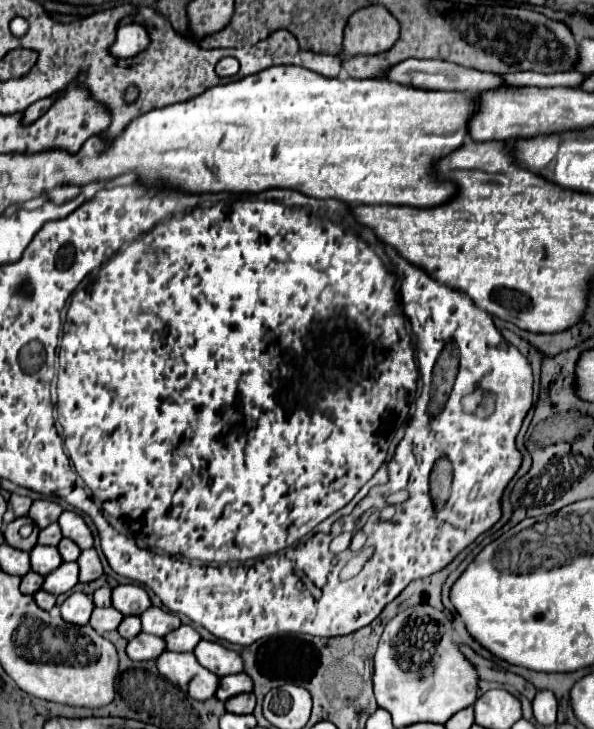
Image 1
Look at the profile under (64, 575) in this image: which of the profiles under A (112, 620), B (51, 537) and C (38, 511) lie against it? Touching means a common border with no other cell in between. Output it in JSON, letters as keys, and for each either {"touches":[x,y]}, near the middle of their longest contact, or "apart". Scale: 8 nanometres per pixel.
{"A":"apart","B":"apart","C":"apart"}

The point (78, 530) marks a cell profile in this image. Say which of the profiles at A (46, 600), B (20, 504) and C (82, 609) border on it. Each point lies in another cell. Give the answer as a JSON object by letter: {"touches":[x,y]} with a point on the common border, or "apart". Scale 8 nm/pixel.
{"A":"apart","B":"apart","C":"apart"}

